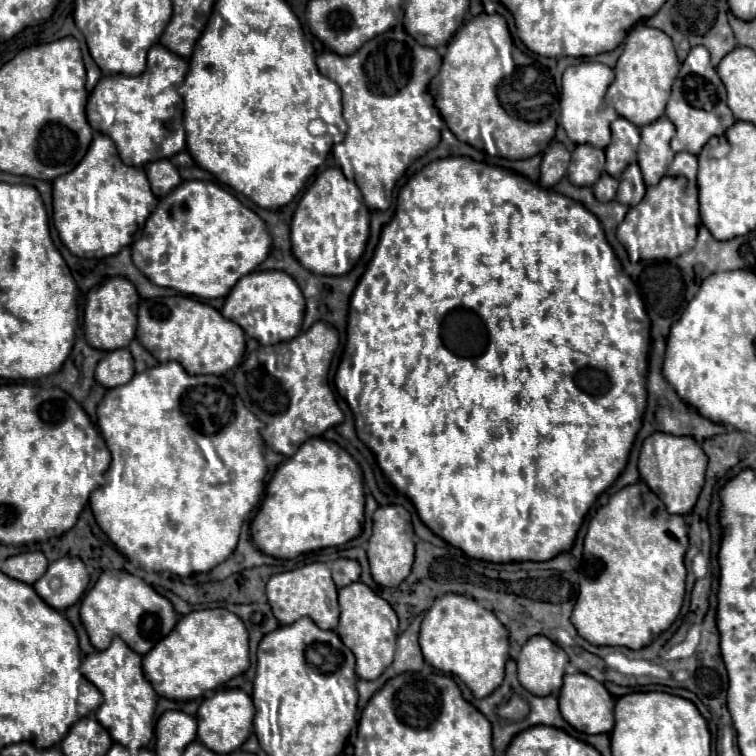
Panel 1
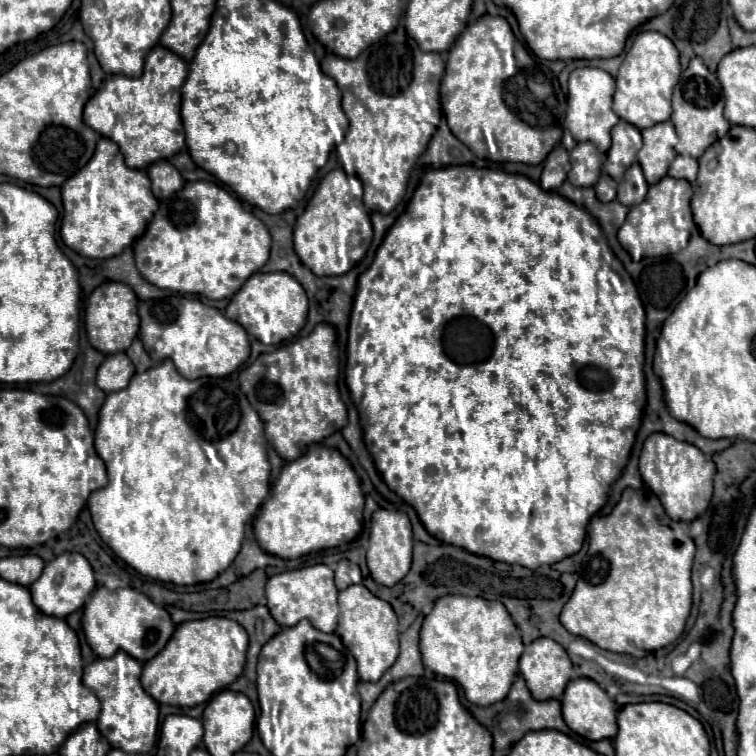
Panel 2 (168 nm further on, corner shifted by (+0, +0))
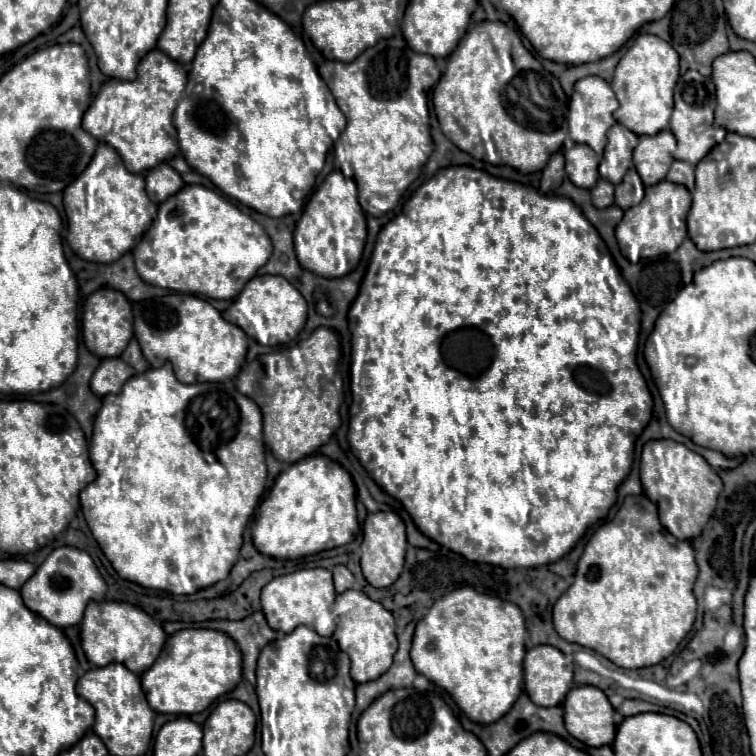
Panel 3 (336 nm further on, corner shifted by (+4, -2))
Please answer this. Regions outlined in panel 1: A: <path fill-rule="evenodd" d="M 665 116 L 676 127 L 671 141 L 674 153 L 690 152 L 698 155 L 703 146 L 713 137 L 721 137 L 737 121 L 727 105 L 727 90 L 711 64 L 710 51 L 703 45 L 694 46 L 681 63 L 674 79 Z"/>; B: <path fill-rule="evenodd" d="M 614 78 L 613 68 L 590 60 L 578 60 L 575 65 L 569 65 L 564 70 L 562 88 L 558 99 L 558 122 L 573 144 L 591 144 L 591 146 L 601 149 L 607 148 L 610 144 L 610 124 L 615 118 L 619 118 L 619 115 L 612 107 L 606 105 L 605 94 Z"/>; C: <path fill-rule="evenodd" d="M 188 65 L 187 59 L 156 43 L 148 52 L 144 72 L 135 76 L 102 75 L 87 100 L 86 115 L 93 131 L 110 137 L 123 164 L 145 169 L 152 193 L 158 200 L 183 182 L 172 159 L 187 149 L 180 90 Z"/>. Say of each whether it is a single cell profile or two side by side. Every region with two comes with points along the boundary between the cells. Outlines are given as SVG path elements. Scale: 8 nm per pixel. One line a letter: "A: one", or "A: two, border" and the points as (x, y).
A: one
B: one
C: two, border (171, 160), (169, 158), (154, 159), (143, 167)

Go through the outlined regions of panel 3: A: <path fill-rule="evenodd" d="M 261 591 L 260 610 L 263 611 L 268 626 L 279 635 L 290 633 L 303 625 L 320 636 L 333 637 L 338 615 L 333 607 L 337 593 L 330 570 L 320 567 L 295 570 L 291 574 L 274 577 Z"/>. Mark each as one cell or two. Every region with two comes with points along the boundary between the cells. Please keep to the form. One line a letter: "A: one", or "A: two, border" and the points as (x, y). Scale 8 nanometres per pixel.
A: one

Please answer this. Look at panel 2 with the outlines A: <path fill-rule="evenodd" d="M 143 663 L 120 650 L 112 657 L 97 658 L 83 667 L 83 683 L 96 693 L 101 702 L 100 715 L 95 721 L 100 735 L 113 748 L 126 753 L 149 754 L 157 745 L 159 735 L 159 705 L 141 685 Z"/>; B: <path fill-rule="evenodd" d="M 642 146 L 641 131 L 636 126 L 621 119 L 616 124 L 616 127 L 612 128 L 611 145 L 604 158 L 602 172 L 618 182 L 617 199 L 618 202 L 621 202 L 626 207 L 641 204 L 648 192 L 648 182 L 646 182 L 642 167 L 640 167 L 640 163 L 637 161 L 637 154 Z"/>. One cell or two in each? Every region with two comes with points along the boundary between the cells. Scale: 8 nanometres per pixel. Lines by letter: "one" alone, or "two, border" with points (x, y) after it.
A: one
B: two, border (636, 161), (625, 171), (618, 182)

